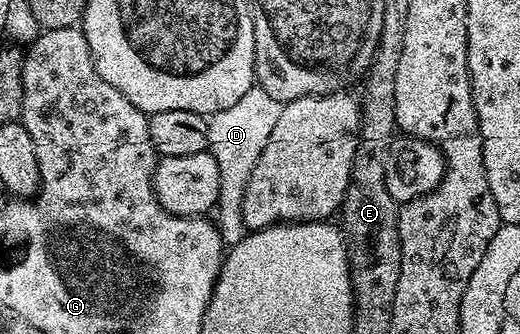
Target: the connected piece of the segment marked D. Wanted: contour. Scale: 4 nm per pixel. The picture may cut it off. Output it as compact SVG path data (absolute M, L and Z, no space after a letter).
M256 84L249 92L245 92L245 96L241 96L241 100L237 100L237 104L207 118L207 150L213 160L217 160L219 173L219 195L215 201L213 221L219 227L224 247L241 244L243 235L248 233L243 222L245 188L249 184L253 164L257 164L257 156L261 156L261 148L265 148L277 120L281 120L283 107L284 103L269 96L269 92Z

